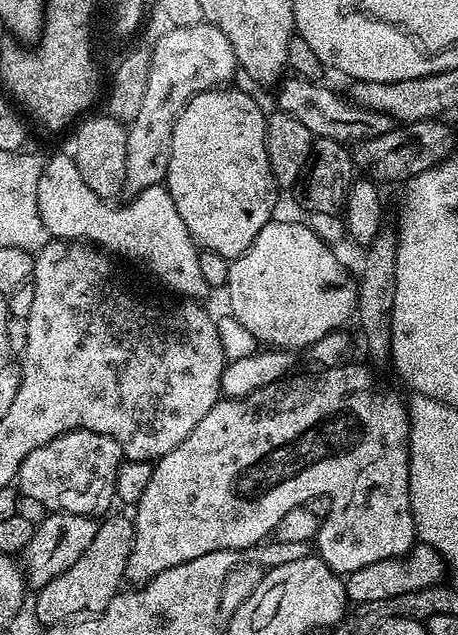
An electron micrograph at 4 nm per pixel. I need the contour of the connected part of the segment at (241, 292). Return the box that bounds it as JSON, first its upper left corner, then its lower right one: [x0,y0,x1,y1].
[226,219,357,351]

